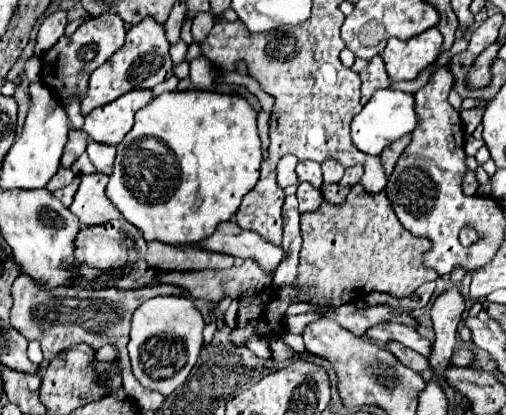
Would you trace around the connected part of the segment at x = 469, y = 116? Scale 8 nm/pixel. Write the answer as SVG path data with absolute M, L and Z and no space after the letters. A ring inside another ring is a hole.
M477 99L479 107L460 113L461 120L463 123L465 136L469 137L472 135L474 130L482 122L483 114L486 109L487 102L483 99Z

